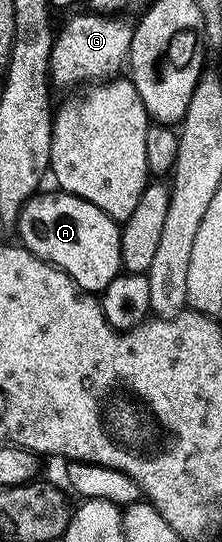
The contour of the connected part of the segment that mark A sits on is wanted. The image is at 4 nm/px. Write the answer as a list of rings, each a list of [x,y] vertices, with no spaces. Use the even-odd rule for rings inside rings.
[[[43,192],[26,202],[16,222],[19,237],[17,240],[29,253],[35,253],[42,261],[47,261],[48,264],[64,271],[85,292],[91,295],[101,294],[102,289],[108,287],[108,283],[112,283],[112,279],[116,279],[122,269],[122,230],[119,222],[100,211],[96,203],[88,203],[88,199],[80,199],[71,193],[53,192]]]

